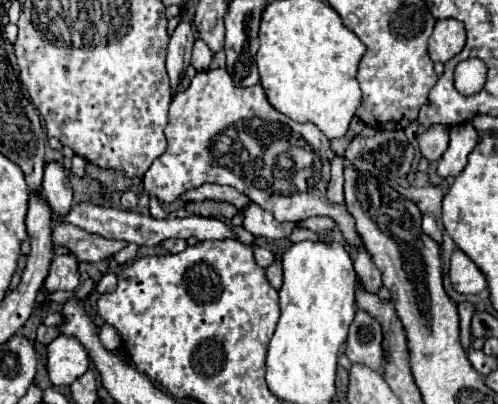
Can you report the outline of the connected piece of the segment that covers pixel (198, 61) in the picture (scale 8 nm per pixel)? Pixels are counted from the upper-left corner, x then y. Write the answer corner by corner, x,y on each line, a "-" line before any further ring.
196,40
194,48
192,48
192,62
190,64
200,72
210,66
210,60
212,60
210,48
206,48
206,44
202,40

